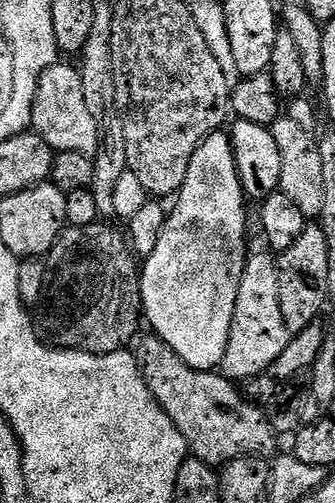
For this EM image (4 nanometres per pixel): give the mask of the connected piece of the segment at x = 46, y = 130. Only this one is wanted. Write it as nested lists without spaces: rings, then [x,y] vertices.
[[[56,63],[40,74],[32,109],[31,129],[38,133],[41,139],[45,139],[45,143],[49,143],[52,150],[60,153],[79,152],[91,155],[98,149],[101,125],[93,119],[93,115],[89,115],[89,107],[85,104],[85,91],[81,87],[81,75],[76,66]]]

